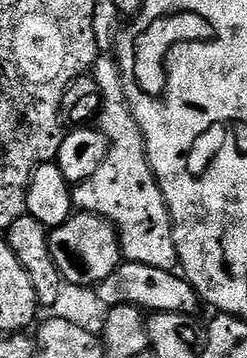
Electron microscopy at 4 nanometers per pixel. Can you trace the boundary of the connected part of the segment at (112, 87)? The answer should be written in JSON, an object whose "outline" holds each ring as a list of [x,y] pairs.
{"outline":[[[97,56],[94,78],[101,95],[98,128],[108,140],[108,154],[106,159],[102,159],[102,167],[98,167],[90,179],[72,185],[72,204],[81,213],[105,217],[116,228],[124,261],[146,263],[146,267],[173,271],[180,260],[172,234],[170,211],[162,195],[162,187],[148,162],[144,136],[128,106],[120,67],[111,56]]]}

